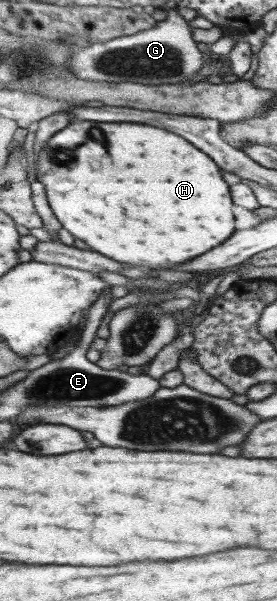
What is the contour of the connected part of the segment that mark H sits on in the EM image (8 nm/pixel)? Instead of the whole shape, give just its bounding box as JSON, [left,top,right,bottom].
[35,121,234,267]

